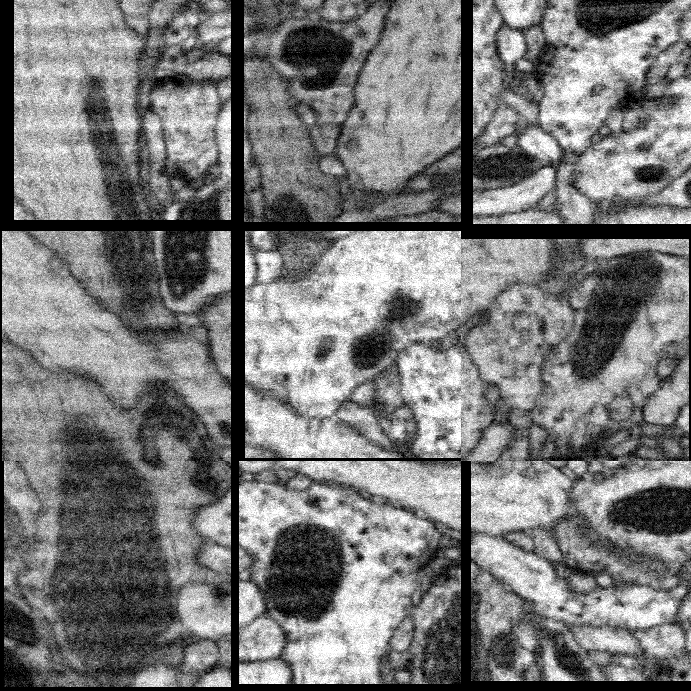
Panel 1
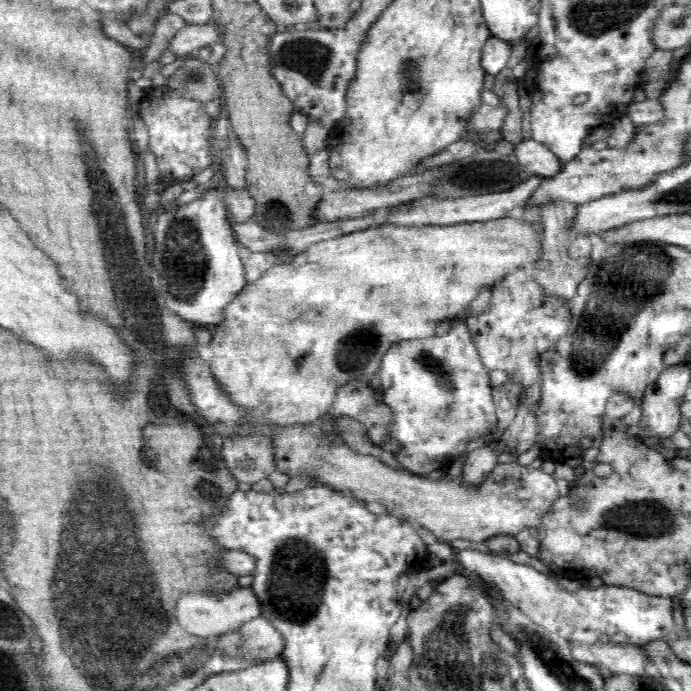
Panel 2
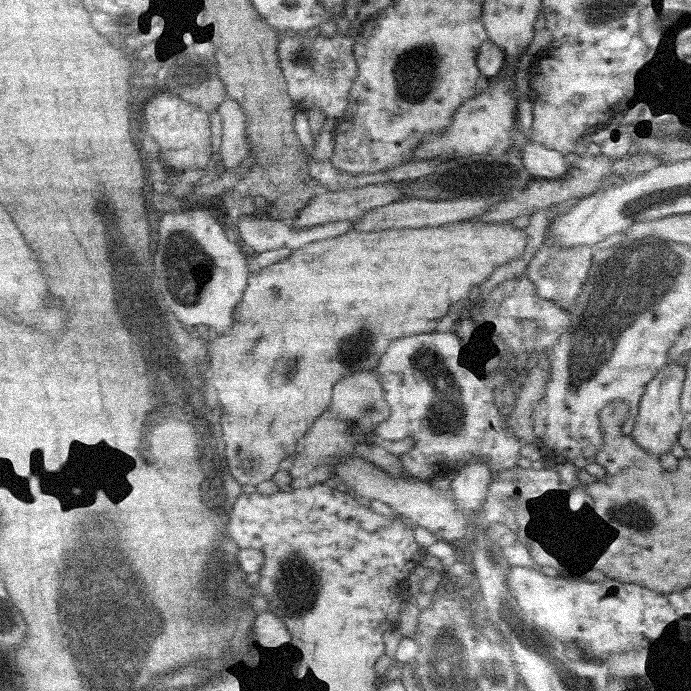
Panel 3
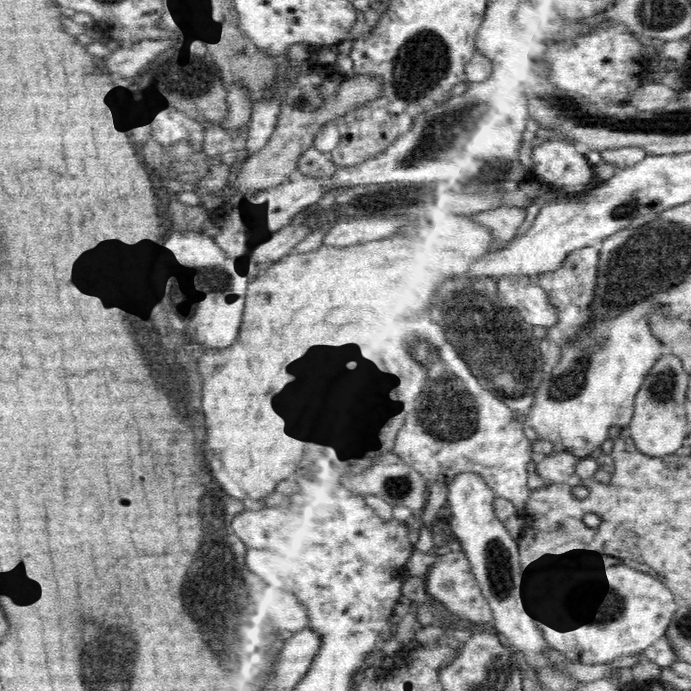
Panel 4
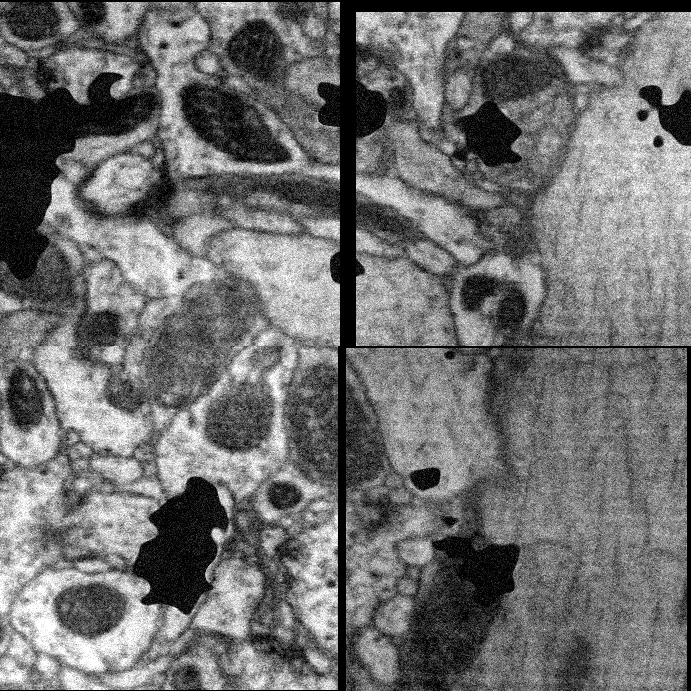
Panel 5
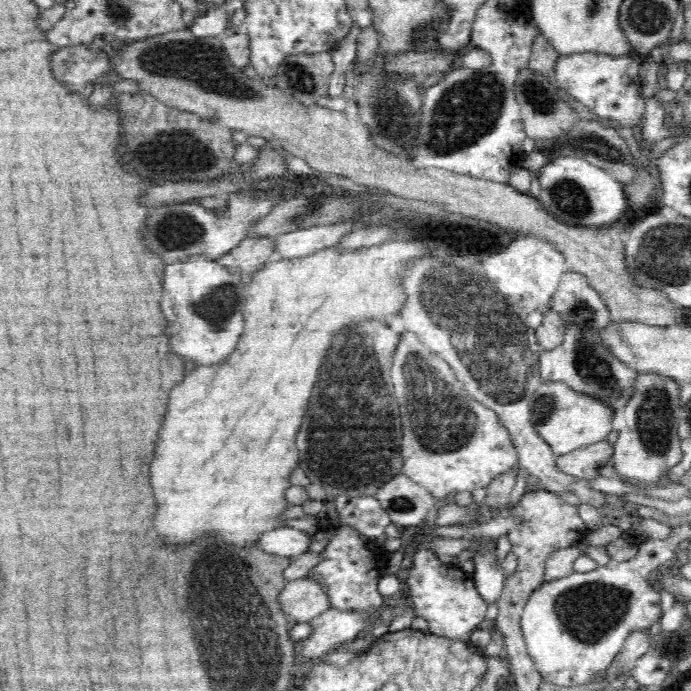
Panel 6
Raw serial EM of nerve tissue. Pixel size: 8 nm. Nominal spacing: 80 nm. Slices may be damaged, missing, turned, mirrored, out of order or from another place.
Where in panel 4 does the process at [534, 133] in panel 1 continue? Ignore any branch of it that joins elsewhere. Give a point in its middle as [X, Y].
[557, 161]

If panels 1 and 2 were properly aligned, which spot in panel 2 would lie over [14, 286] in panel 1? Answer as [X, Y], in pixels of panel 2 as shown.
[12, 286]

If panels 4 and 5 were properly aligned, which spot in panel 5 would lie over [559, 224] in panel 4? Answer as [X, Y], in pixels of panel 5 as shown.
[128, 234]

